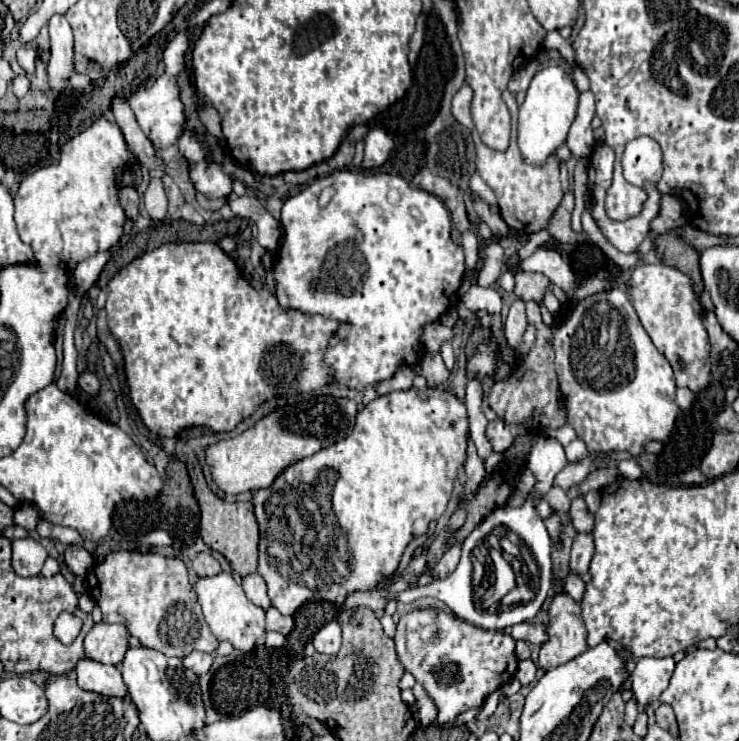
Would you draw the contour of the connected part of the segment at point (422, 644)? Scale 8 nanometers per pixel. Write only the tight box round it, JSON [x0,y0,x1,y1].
[394,607,518,725]

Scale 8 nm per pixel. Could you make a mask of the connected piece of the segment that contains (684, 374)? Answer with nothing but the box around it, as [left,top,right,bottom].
[628,265,710,391]

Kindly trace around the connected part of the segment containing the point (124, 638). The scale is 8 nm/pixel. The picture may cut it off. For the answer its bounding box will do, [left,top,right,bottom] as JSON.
[84,623,130,665]

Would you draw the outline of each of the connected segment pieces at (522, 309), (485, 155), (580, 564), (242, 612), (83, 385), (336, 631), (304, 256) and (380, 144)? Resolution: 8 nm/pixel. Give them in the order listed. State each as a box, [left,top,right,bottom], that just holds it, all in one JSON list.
[[504,299,526,347],[452,85,562,237],[570,533,594,575],[194,573,266,651],[76,371,100,395],[312,621,340,655],[274,171,464,391],[360,127,394,169]]

